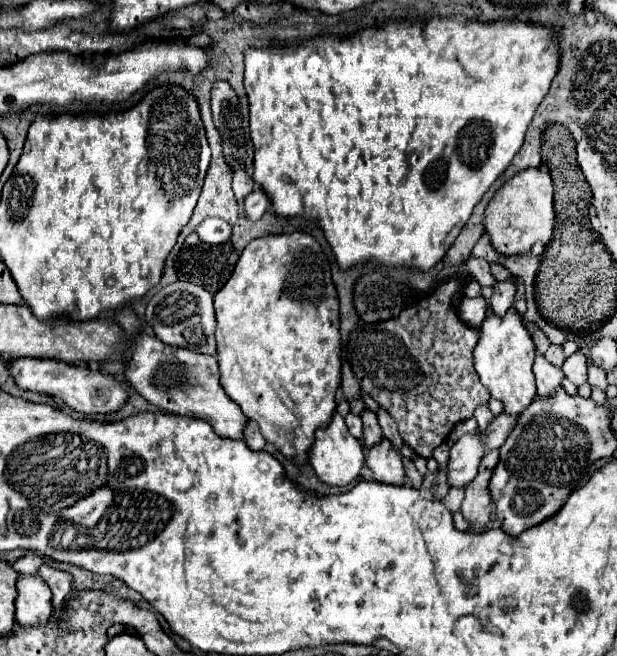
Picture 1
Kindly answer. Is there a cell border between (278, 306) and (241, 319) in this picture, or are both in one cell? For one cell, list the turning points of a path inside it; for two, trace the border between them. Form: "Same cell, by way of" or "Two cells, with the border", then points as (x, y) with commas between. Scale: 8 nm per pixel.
Same cell, by way of (260, 317)

